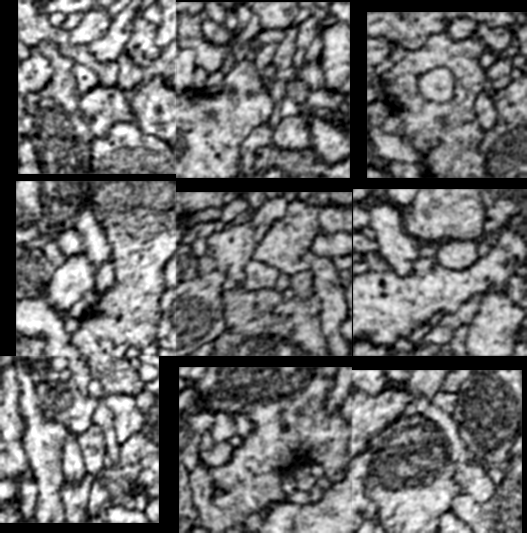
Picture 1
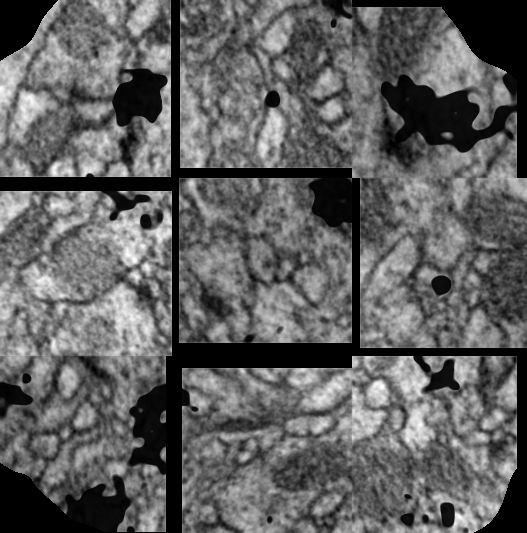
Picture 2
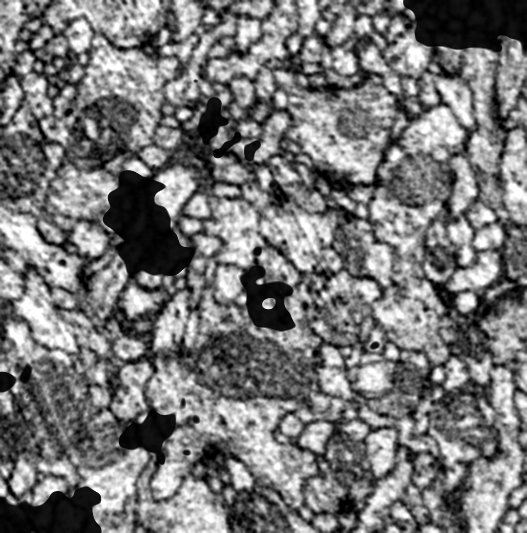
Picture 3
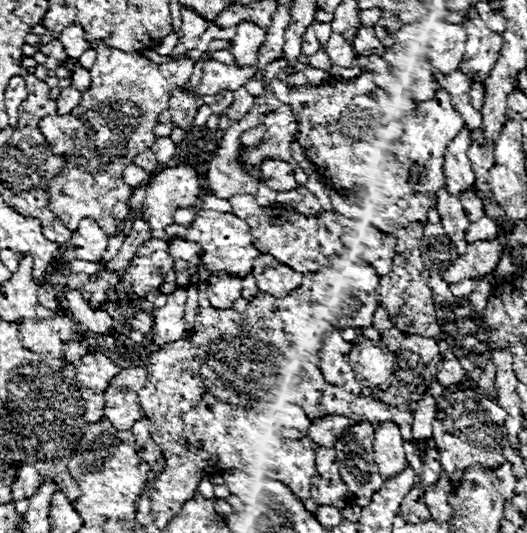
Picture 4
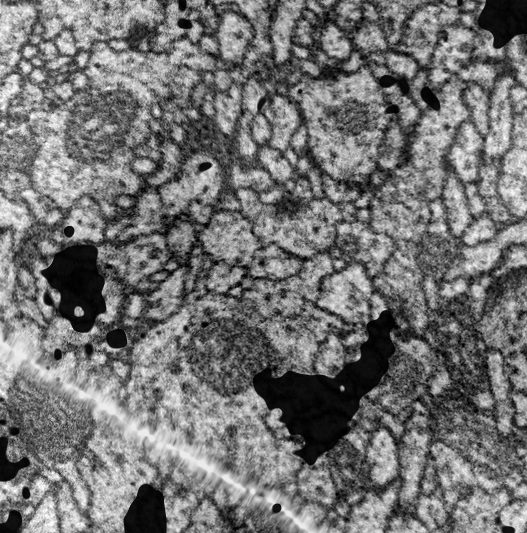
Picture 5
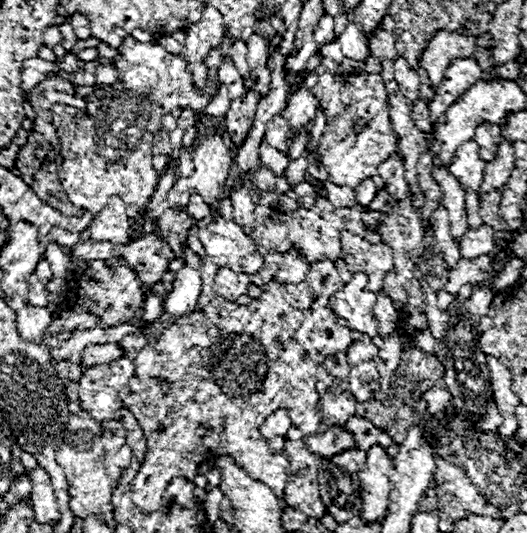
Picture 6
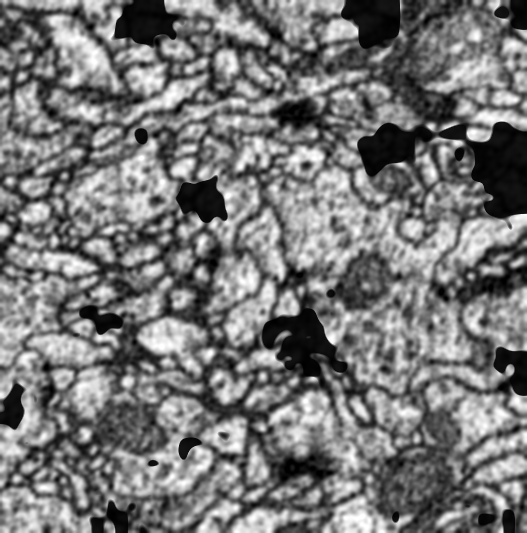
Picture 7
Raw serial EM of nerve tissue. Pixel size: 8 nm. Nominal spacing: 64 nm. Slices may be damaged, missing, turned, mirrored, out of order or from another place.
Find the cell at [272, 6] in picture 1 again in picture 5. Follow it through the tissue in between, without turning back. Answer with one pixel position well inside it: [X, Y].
[234, 35]

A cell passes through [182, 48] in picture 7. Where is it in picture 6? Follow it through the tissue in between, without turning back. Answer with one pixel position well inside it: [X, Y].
[497, 171]

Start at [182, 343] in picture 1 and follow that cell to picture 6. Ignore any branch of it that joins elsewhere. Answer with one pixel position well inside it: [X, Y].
[354, 303]

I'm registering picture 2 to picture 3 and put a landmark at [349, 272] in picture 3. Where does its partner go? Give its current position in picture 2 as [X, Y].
[197, 212]

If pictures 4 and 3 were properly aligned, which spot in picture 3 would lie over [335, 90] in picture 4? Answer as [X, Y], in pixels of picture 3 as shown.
[337, 94]

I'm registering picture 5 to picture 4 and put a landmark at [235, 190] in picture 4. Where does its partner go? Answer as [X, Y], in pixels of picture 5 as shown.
[244, 188]

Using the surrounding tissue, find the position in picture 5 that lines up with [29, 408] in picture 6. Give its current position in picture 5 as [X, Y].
[50, 422]

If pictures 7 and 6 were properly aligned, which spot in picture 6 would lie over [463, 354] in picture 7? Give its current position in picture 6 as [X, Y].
[147, 475]

